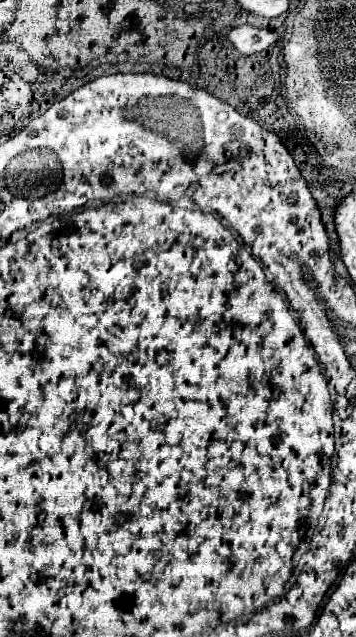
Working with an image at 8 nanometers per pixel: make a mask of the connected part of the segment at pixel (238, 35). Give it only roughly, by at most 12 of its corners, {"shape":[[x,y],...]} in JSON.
{"shape":[[253,25],[227,31],[241,55],[261,53],[277,41],[269,29]]}

